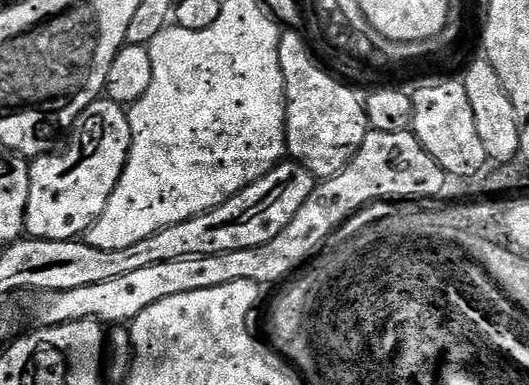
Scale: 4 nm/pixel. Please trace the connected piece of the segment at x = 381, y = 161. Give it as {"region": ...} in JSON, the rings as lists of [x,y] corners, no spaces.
{"region":[[[371,129],[368,130],[365,141],[353,157],[353,161],[349,161],[349,165],[341,169],[341,173],[316,182],[309,201],[305,201],[297,217],[293,217],[293,221],[289,221],[287,228],[277,237],[273,237],[273,241],[253,249],[233,249],[229,253],[185,257],[181,261],[161,261],[161,265],[148,265],[146,269],[136,269],[133,273],[110,281],[100,281],[97,285],[85,285],[85,289],[44,291],[36,298],[39,300],[36,301],[31,315],[36,319],[39,327],[56,327],[62,323],[85,319],[98,319],[104,325],[110,325],[110,323],[127,325],[141,313],[145,313],[149,305],[157,305],[157,301],[165,301],[165,297],[177,297],[177,293],[197,293],[197,289],[217,289],[217,285],[229,285],[233,281],[253,281],[260,285],[275,283],[278,279],[285,278],[290,271],[298,272],[348,219],[352,219],[364,207],[384,201],[427,199],[430,195],[441,194],[446,189],[447,182],[449,182],[447,172],[441,169],[441,165],[437,165],[437,161],[433,161],[433,157],[429,157],[427,150],[410,130],[385,133]]]}

